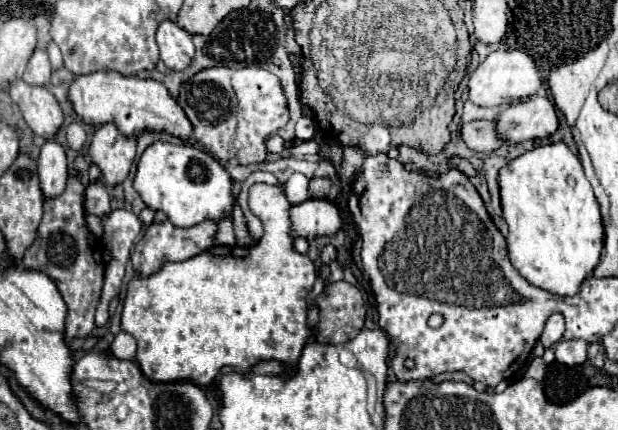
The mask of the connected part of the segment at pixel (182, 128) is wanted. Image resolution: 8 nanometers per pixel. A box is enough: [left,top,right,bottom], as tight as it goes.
[67,70,193,142]

